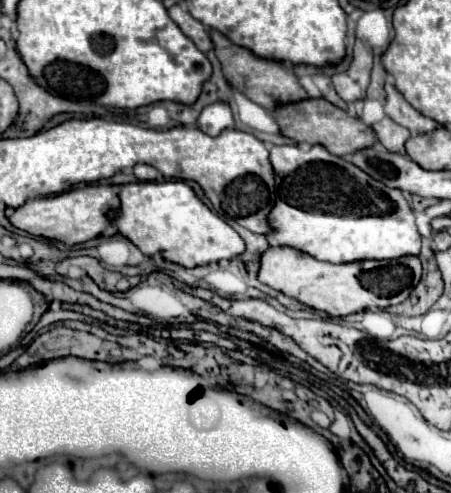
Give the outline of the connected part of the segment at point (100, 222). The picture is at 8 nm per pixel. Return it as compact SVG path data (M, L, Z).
M94 183L44 199L30 199L22 207L18 207L14 215L10 215L10 221L14 223L14 227L34 237L42 235L48 239L58 239L66 245L78 245L100 237L102 231L110 227L118 215L120 215L120 197L116 187Z

